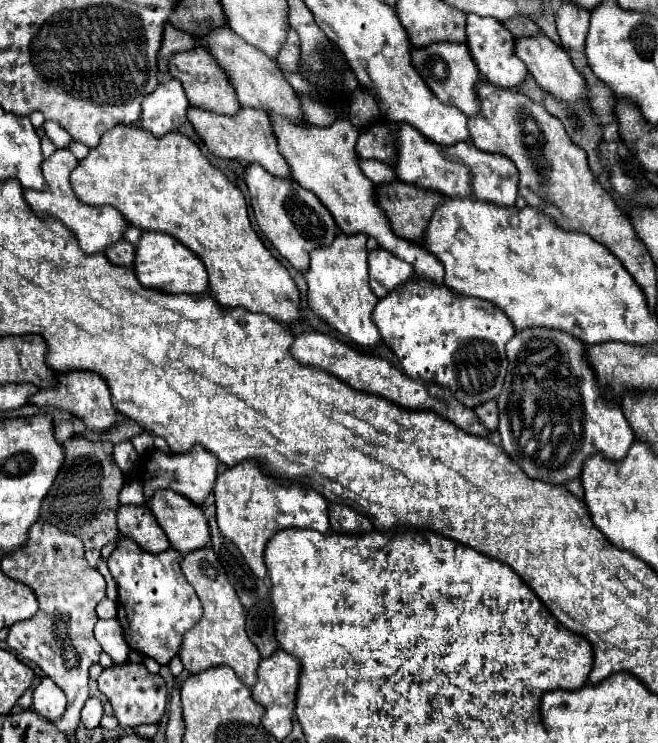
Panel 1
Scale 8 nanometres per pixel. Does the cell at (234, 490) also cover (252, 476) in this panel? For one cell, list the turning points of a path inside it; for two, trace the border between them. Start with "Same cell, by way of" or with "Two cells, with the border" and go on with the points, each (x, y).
Same cell, by way of (241, 481)

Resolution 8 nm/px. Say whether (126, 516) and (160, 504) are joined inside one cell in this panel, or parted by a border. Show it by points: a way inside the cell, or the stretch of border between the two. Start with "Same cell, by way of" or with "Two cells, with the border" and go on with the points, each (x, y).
Two cells, with the border (148, 504), (159, 525), (167, 534), (170, 548)

